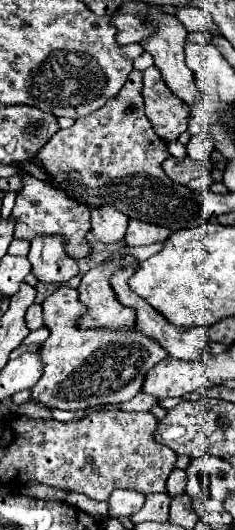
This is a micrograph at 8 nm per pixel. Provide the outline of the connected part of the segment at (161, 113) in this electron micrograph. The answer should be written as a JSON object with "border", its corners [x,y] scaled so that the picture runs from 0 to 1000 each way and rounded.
{"border":[[[647,123],[604,142],[604,183],[621,191],[621,221],[647,228],[655,240],[698,240],[698,251],[672,251],[698,266],[749,266],[800,236],[791,198],[757,183],[740,183],[740,175],[698,160],[672,126]]]}

